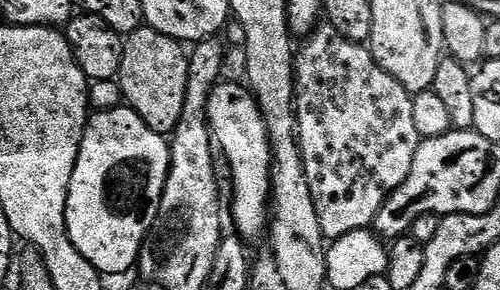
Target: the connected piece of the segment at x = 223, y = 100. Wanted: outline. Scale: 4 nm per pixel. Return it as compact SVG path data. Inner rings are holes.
M222 81L211 93L209 102L209 129L216 146L229 162L233 178L233 223L242 240L257 239L266 234L271 223L271 172L273 150L269 148L269 134L265 119L248 86Z

